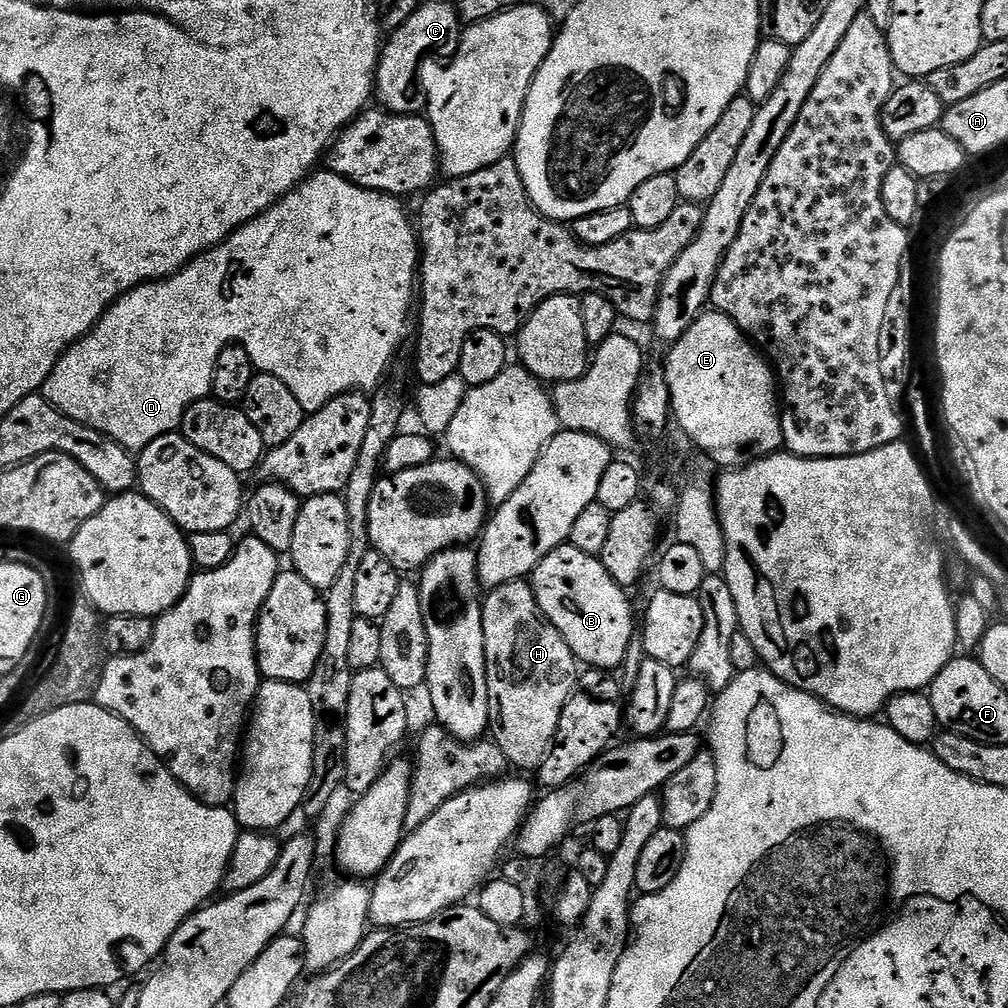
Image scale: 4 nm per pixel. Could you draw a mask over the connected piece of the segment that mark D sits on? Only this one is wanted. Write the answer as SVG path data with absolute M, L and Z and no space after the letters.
M327 170L320 171L303 180L293 192L287 192L274 207L266 209L261 216L227 236L222 244L214 246L201 256L195 256L185 268L178 269L165 280L139 284L137 288L130 290L124 296L119 296L113 304L109 304L103 318L96 323L96 327L61 356L50 378L43 386L42 395L62 414L74 418L74 422L82 422L98 430L103 436L109 436L129 452L139 454L146 446L150 446L150 442L154 442L154 438L162 438L166 434L177 431L184 417L184 411L194 402L209 399L218 354L222 354L222 350L228 344L242 345L246 354L250 354L252 365L257 372L282 378L282 382L290 386L294 398L302 402L302 410L306 414L322 410L326 402L338 398L344 392L379 388L385 379L384 371L387 370L392 355L399 350L400 343L408 332L408 315L411 312L413 315L414 312L420 262L418 232L413 221L412 224L408 221L408 216L400 205L403 203L397 197L359 188L338 174Z

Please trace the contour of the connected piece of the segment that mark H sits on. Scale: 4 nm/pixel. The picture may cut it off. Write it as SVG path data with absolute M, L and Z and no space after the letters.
M527 579L506 582L491 589L482 600L482 630L484 631L484 653L488 675L488 695L491 703L500 711L500 729L494 735L494 743L506 754L513 769L535 770L556 741L558 722L566 702L578 688L578 661L566 646L562 634L540 612L538 602Z

